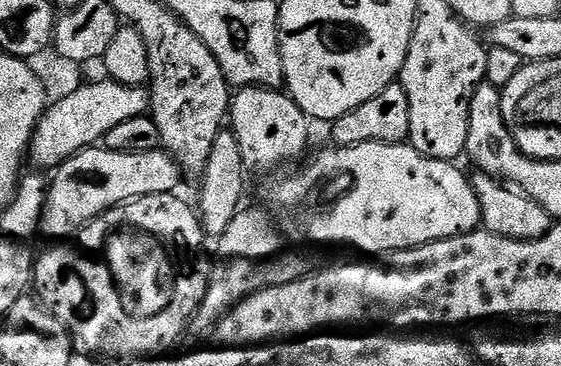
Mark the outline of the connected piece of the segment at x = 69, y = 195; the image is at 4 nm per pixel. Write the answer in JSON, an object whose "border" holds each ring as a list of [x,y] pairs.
{"border":[[[102,147],[82,149],[54,170],[47,187],[39,232],[44,238],[52,237],[52,242],[62,242],[113,207],[145,195],[175,193],[179,177],[181,170],[178,163],[162,148],[140,153]]]}

